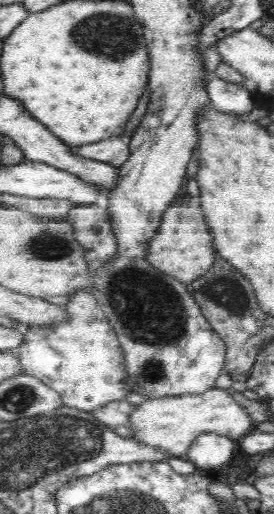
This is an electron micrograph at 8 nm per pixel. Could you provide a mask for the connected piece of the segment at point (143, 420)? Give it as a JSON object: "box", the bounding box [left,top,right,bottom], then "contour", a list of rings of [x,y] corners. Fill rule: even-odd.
{"box":[131,387,256,457],"contour":[[[220,387],[209,388],[204,392],[189,392],[183,395],[166,395],[158,398],[150,398],[132,415],[131,427],[135,431],[135,438],[144,440],[144,443],[154,443],[168,452],[172,452],[172,457],[184,457],[194,443],[202,434],[209,432],[239,439],[250,435],[252,425],[256,425],[248,413],[248,407],[240,405],[233,399],[226,390]]]}

